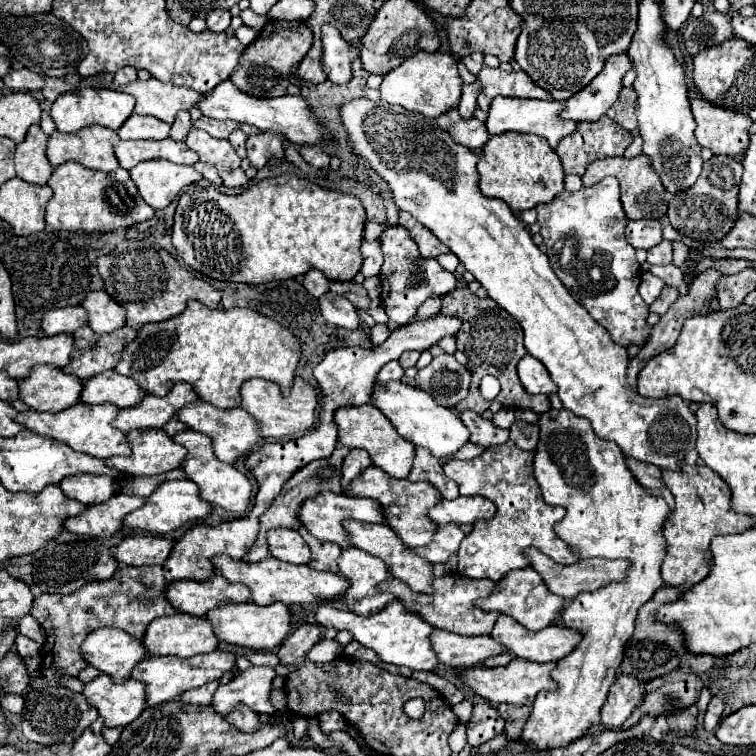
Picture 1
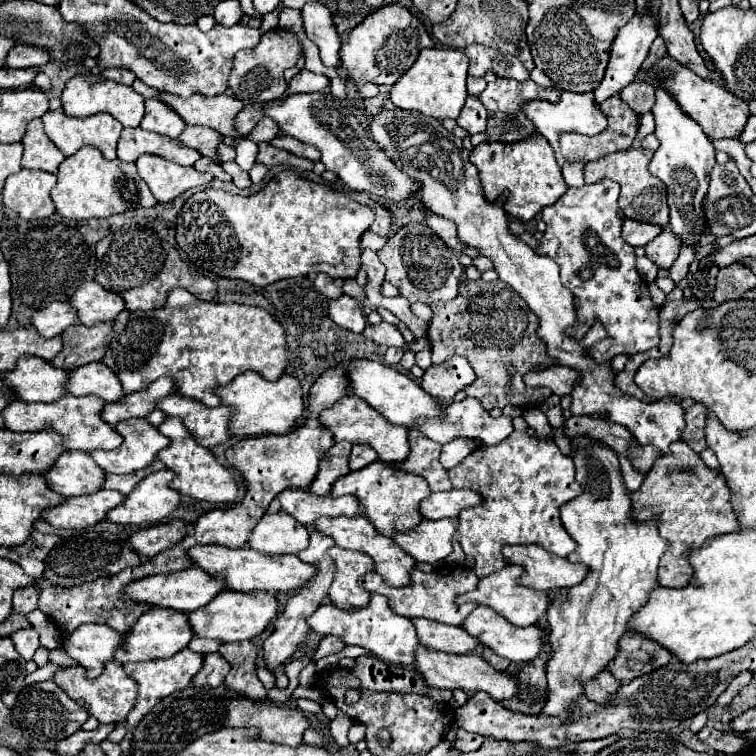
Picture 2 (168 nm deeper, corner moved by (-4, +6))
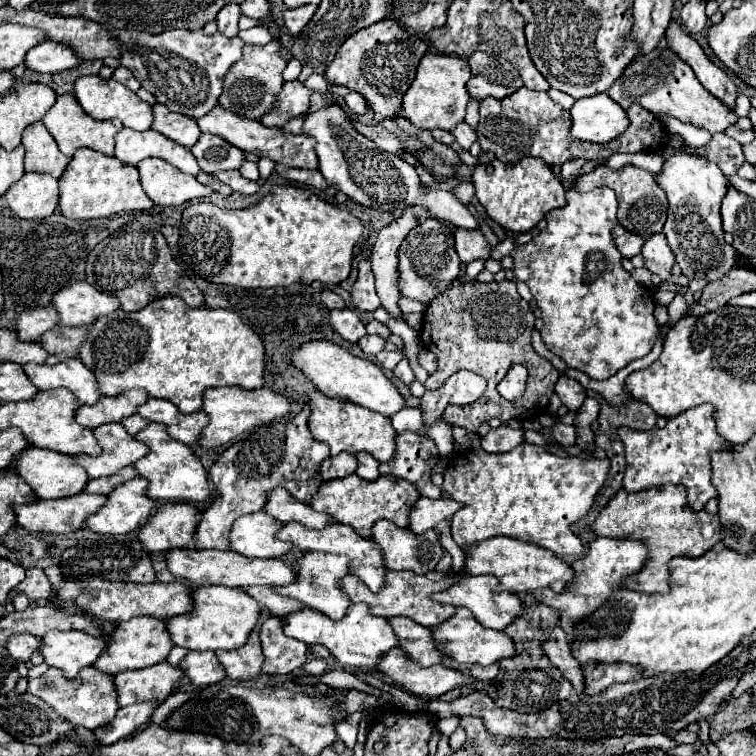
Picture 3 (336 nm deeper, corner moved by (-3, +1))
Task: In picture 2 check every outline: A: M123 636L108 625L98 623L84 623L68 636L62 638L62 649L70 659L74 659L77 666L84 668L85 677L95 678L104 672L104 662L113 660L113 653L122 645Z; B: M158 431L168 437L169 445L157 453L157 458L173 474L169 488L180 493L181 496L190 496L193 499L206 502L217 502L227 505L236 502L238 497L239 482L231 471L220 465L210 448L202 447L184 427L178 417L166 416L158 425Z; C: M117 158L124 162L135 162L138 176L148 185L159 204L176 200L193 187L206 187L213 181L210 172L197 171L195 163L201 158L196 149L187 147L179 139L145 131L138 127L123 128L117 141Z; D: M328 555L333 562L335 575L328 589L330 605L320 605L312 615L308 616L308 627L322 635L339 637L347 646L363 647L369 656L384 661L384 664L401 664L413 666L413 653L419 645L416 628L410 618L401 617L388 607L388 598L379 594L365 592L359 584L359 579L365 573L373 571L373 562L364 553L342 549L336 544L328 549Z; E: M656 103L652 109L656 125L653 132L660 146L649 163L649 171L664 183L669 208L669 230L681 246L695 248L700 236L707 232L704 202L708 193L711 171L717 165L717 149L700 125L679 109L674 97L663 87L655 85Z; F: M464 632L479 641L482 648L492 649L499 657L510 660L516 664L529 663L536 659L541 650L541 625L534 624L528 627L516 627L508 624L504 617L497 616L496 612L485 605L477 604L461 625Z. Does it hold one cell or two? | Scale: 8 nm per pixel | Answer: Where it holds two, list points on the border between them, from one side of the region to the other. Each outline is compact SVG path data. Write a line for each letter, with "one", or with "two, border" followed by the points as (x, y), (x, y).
A: one
B: one
C: two, border (135, 162), (144, 153), (148, 153), (158, 154), (183, 166), (194, 166)
D: two, border (371, 594), (365, 605), (353, 611), (343, 610), (331, 604)
E: one
F: one

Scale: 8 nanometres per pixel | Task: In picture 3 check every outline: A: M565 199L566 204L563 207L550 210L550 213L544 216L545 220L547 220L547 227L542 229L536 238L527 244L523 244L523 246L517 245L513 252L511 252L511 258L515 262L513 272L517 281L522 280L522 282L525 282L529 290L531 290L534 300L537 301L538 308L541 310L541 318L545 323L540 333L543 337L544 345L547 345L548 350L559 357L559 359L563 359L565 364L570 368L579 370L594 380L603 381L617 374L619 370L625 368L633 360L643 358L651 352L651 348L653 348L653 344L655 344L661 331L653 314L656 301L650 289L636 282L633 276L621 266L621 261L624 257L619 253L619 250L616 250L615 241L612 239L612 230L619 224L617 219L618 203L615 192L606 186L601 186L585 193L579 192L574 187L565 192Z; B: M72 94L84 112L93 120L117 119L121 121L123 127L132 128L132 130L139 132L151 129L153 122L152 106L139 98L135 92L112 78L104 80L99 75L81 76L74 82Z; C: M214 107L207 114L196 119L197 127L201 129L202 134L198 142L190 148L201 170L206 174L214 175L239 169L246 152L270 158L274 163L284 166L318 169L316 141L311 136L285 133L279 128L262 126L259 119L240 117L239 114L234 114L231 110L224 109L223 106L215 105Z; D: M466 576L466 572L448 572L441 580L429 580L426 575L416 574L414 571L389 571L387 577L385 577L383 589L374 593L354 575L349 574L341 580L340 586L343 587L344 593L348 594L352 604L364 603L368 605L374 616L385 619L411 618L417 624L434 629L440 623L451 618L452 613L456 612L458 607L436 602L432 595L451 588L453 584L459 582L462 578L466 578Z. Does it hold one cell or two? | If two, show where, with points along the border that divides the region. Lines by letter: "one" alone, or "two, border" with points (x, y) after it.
A: one
B: one
C: two, border (202, 133), (217, 134), (244, 153)
D: one

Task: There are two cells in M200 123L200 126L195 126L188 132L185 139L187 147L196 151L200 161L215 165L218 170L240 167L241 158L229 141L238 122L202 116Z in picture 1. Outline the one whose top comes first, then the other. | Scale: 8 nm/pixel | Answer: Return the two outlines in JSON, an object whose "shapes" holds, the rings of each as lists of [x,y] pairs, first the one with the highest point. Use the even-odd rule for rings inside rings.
{"shapes":[[[[200,117],[200,128],[208,132],[214,138],[229,139],[230,134],[236,130],[239,125],[237,121],[232,120],[216,120],[209,117]]],[[[200,126],[191,128],[185,143],[192,151],[196,151],[200,161],[215,165],[218,170],[240,167],[241,158],[236,154],[229,139],[214,138]]]]}

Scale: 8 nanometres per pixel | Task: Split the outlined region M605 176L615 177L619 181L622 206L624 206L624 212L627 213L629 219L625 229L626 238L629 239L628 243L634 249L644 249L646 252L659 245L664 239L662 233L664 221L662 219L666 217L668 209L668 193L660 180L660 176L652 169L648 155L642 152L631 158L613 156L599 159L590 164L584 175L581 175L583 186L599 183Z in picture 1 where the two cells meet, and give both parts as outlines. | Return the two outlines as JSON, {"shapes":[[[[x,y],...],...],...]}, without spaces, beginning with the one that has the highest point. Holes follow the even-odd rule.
{"shapes":[[[[644,152],[631,158],[613,156],[597,160],[590,164],[584,175],[581,175],[583,186],[599,183],[605,176],[618,179],[622,206],[624,206],[624,212],[627,213],[629,220],[662,220],[666,217],[668,193],[660,180],[660,176],[652,169],[650,158]]],[[[652,219],[629,220],[625,229],[628,243],[634,249],[644,249],[646,252],[659,245],[664,239],[662,233],[664,221]]]]}

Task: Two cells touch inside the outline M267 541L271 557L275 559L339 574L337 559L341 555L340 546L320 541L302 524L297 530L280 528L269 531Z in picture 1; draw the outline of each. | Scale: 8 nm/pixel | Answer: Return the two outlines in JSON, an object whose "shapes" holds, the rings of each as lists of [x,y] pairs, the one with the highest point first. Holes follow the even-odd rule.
{"shapes":[[[[302,524],[299,525],[297,530],[311,551],[311,560],[308,566],[316,571],[329,571],[339,574],[337,559],[341,555],[340,546],[334,543],[320,541],[320,539],[314,537],[308,531],[308,528]]],[[[280,528],[268,532],[271,557],[293,565],[308,565],[311,551],[296,529]]]]}

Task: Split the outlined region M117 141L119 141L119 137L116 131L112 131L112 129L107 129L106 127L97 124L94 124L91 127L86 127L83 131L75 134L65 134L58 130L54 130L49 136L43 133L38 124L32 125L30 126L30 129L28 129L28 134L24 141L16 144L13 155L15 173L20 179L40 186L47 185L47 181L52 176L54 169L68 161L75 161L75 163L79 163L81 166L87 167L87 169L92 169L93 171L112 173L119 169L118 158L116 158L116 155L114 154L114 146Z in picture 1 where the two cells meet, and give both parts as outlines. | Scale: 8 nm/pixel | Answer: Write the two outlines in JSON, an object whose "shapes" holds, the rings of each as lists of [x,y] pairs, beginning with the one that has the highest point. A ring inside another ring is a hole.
{"shapes":[[[[38,124],[30,126],[24,141],[16,144],[13,155],[17,177],[34,185],[47,185],[55,169],[46,155],[48,139]]],[[[94,124],[75,134],[58,130],[49,135],[47,159],[52,167],[75,161],[87,169],[112,173],[119,169],[114,146],[119,141],[116,131]]]]}

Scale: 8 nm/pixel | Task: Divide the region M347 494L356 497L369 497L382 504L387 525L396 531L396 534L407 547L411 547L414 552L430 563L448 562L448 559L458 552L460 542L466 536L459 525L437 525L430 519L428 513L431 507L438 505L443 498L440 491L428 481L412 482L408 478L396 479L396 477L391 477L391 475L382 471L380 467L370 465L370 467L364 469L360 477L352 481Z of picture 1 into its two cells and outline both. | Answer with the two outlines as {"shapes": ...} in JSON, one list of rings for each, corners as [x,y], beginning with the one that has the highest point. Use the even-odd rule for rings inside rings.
{"shapes":[[[[370,465],[364,469],[360,477],[352,481],[347,494],[356,497],[369,497],[382,504],[387,525],[392,527],[403,543],[407,547],[411,547],[412,550],[428,545],[436,536],[438,525],[430,519],[428,513],[431,507],[438,505],[443,498],[440,491],[428,481],[412,482],[408,478],[396,479],[382,471],[380,467]]],[[[444,524],[438,525],[436,536],[431,543],[414,549],[418,555],[427,559],[430,563],[446,563],[454,553],[458,552],[460,542],[464,540],[466,533],[459,525]]]]}

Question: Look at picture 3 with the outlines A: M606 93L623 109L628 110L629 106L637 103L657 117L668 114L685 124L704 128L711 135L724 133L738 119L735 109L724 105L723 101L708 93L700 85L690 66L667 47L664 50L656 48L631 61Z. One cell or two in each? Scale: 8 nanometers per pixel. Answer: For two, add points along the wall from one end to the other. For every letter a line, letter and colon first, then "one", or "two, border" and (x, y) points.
A: one

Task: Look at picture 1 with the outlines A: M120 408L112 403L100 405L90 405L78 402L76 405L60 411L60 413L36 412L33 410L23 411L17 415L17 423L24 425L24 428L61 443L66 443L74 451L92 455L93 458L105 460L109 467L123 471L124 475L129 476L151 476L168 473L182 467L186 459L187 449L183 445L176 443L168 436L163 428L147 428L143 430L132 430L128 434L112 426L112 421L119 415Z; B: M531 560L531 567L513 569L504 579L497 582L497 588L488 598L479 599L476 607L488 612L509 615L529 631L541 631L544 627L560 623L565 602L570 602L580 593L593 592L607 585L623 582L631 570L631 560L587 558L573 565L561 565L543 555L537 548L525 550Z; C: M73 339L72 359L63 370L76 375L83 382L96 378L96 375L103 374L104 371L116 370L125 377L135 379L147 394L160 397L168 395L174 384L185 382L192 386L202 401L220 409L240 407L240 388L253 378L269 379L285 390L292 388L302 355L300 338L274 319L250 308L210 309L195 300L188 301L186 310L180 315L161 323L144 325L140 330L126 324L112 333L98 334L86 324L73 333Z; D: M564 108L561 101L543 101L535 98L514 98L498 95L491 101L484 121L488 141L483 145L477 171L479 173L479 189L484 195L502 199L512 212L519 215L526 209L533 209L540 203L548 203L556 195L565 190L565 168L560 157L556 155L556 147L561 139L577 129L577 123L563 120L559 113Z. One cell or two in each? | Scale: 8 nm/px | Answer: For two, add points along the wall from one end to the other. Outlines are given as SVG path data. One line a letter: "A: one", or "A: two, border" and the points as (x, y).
A: two, border (127, 434), (130, 452), (127, 455), (115, 455), (104, 459)
B: two, border (531, 566), (547, 587), (565, 601)
C: two, border (139, 330), (138, 336), (123, 349), (122, 358), (115, 365), (115, 369)
D: two, border (489, 137), (493, 134), (501, 134), (508, 131), (533, 133), (541, 136), (554, 149)

